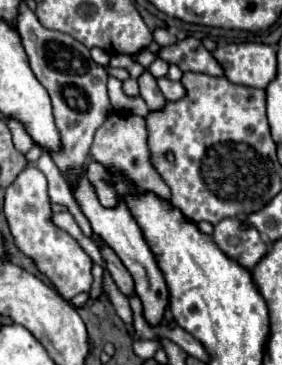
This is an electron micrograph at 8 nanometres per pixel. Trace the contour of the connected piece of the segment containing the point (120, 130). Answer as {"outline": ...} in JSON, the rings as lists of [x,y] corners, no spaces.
{"outline":[[[110,113],[108,119],[102,123],[102,127],[96,131],[94,143],[90,147],[90,155],[96,161],[112,167],[114,171],[122,171],[138,189],[154,191],[160,197],[170,199],[170,189],[166,187],[162,177],[150,165],[150,153],[148,153],[146,137],[148,137],[148,131],[146,131],[144,117],[138,117],[132,113]]]}

